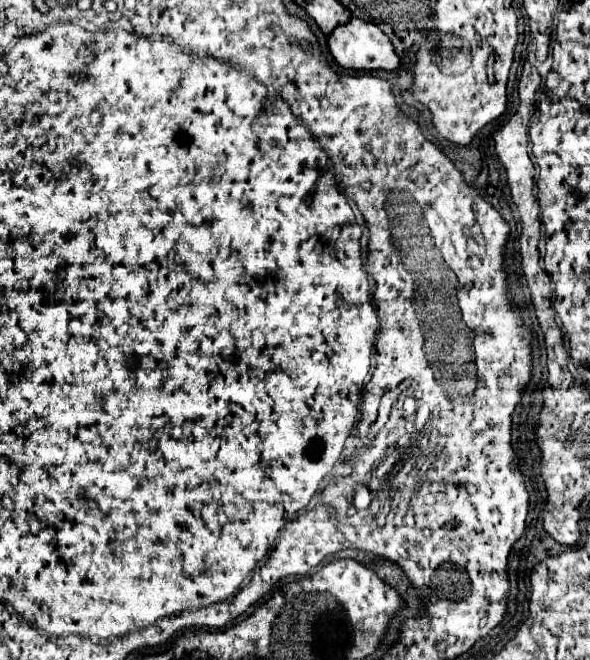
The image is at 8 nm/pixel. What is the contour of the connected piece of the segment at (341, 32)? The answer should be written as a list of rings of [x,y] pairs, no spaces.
[[[352,18],[346,24],[336,26],[328,34],[328,50],[340,68],[350,68],[350,70],[386,70],[386,72],[392,72],[400,64],[388,36],[376,24],[364,22],[360,18]]]

